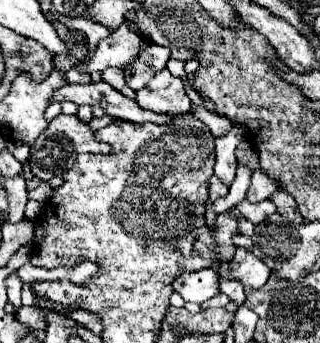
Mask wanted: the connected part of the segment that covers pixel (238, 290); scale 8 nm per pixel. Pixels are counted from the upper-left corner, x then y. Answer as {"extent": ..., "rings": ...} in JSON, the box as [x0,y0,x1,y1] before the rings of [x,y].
{"extent":[220,259,244,305],"rings":[[[224,259],[222,263],[220,263],[220,291],[222,293],[226,293],[232,301],[236,301],[238,305],[242,305],[242,301],[244,301],[244,289],[242,289],[242,283],[240,281],[236,281],[236,279],[232,279],[232,277],[228,277],[228,259]]]}

